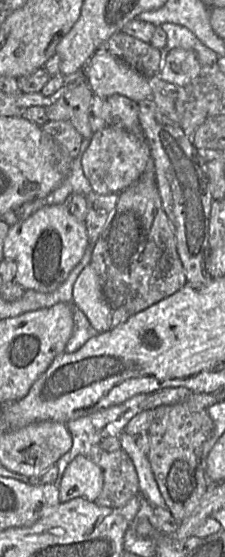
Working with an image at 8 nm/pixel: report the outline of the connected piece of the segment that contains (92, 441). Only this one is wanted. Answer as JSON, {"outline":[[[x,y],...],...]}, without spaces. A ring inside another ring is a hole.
{"outline":[[[183,386],[159,388],[149,392],[137,394],[120,404],[100,409],[89,415],[67,422],[67,429],[72,437],[72,447],[57,461],[56,466],[58,467],[58,476],[54,483],[57,486],[59,485],[66,467],[77,455],[88,455],[91,447],[99,446],[99,443],[103,439],[108,436],[120,435],[128,422],[138,413],[141,413],[144,410],[152,410],[161,405],[175,404],[176,402],[185,400],[186,397],[192,393],[193,392],[190,389]]]}

